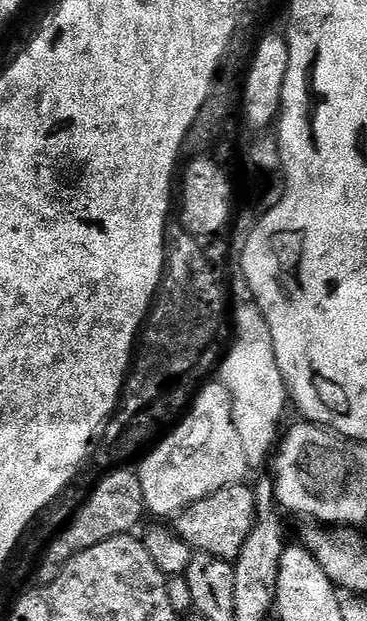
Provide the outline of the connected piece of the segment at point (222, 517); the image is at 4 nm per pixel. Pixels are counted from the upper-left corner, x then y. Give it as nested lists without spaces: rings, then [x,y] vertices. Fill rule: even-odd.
[[[246,482],[234,483],[225,489],[217,489],[209,497],[186,507],[177,516],[179,535],[192,552],[200,555],[212,555],[233,561],[239,556],[241,545],[245,545],[245,537],[249,537],[255,526],[255,493]]]

